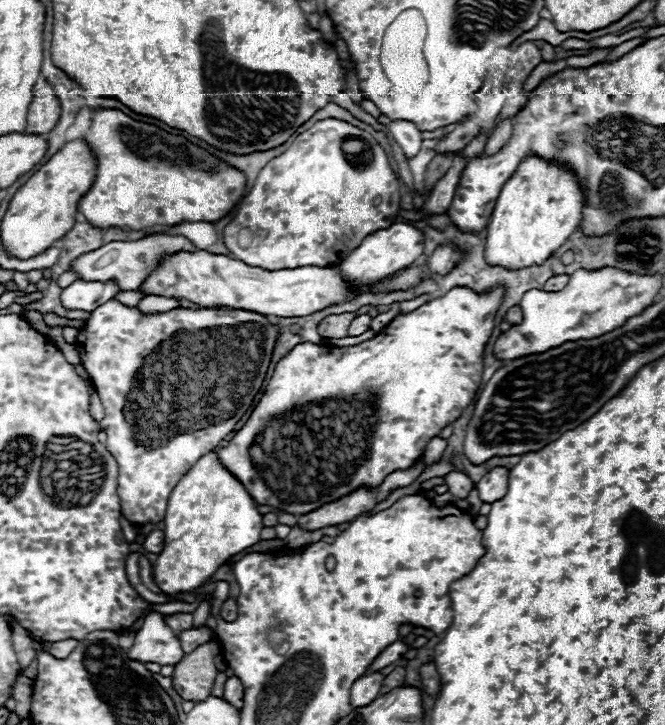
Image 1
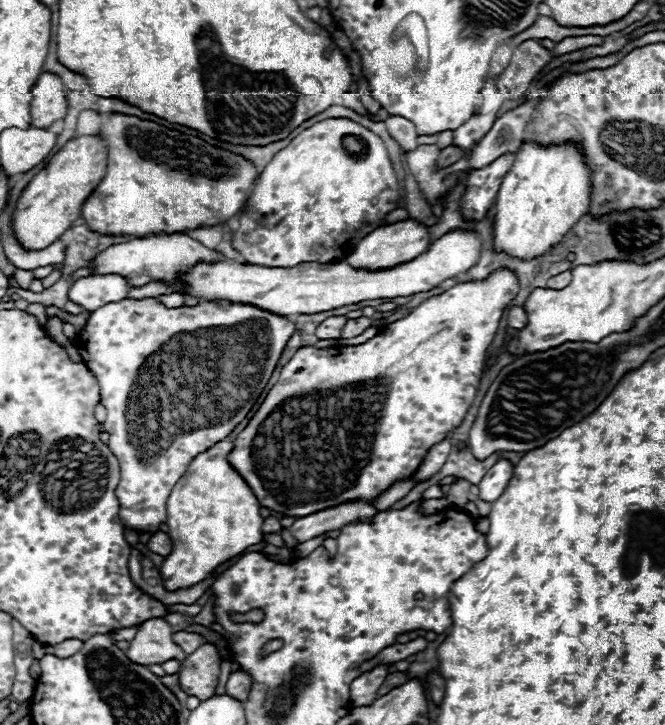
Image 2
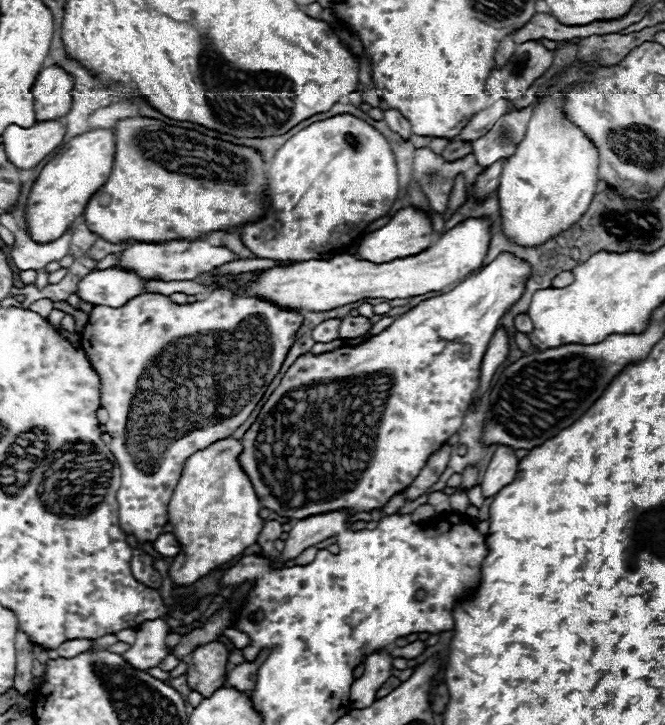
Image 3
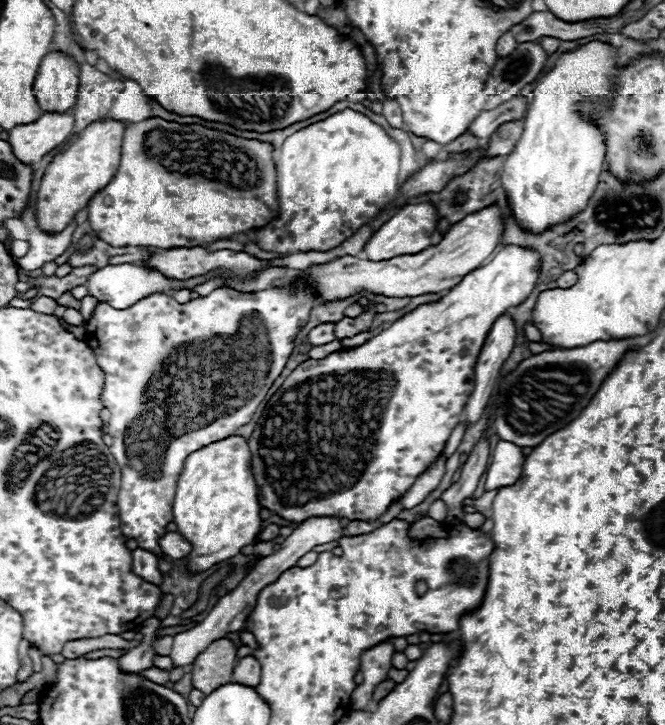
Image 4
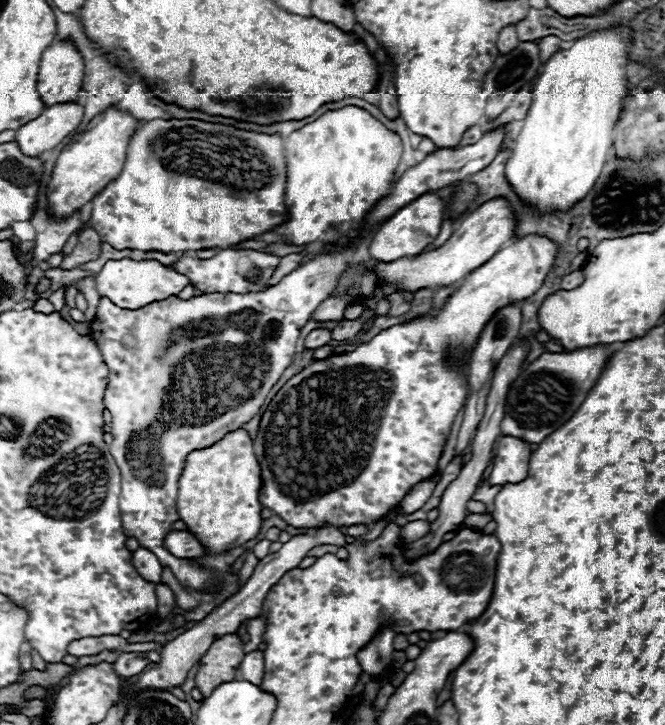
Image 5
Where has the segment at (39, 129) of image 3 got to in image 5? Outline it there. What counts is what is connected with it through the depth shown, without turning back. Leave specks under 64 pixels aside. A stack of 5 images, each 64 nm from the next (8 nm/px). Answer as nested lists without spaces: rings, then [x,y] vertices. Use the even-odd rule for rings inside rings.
[[[76,102],[56,104],[16,130],[14,142],[24,156],[40,156],[42,152],[58,146],[82,122],[82,106]]]

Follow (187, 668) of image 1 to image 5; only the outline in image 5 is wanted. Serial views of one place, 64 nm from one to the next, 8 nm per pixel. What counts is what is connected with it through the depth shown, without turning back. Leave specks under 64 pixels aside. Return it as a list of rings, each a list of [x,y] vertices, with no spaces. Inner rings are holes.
[[[226,634],[210,646],[210,650],[200,658],[196,674],[196,688],[204,694],[204,698],[210,696],[216,686],[236,678],[242,658],[242,642],[236,634]]]

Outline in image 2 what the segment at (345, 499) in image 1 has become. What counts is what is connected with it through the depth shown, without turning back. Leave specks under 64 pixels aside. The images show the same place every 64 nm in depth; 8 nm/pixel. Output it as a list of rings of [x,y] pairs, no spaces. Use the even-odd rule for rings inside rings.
[[[352,500],[352,502],[344,502],[344,504],[298,518],[290,526],[290,532],[294,538],[298,538],[298,542],[306,542],[322,532],[340,530],[358,518],[372,518],[376,512],[378,510],[366,500]]]

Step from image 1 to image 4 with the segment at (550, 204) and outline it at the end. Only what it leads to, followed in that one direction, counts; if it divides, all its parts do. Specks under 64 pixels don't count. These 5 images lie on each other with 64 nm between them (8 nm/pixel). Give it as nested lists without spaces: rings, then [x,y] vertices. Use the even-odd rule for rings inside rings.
[[[590,42],[586,46],[580,46],[572,52],[566,52],[558,58],[556,66],[542,76],[540,84],[534,90],[534,100],[526,112],[524,132],[520,136],[520,142],[516,144],[514,152],[506,156],[504,168],[502,168],[502,188],[508,200],[508,208],[514,216],[514,220],[520,224],[522,230],[530,234],[542,234],[550,226],[564,224],[572,220],[576,214],[580,214],[588,200],[592,198],[598,178],[604,166],[604,136],[598,128],[584,122],[576,110],[576,102],[582,96],[590,98],[610,98],[610,86],[612,76],[616,74],[616,50],[604,42]]]

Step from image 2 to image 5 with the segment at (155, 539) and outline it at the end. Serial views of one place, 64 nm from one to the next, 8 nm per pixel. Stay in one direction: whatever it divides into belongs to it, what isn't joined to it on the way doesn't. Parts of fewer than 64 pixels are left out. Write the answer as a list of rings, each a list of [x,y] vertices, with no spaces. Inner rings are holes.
[[[170,532],[164,538],[164,548],[176,558],[200,558],[204,548],[190,532]]]

